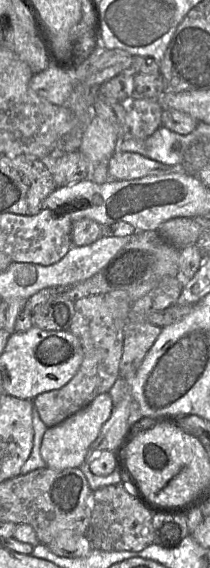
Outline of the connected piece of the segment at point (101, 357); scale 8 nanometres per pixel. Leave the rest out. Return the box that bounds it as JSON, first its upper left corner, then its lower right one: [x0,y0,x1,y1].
[32,281,160,427]

